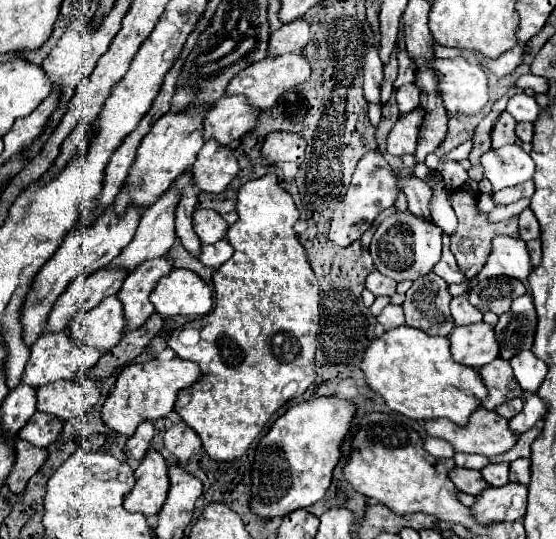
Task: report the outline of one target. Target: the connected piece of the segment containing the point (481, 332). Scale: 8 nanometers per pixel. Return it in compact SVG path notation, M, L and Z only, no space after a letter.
M485 322L457 326L451 332L449 342L453 360L463 366L481 368L499 356L499 344L495 340L493 326Z

